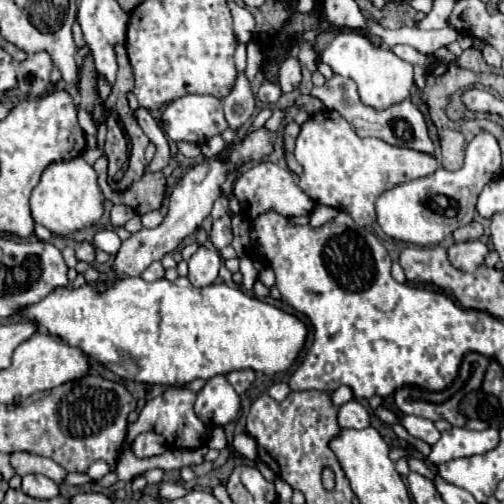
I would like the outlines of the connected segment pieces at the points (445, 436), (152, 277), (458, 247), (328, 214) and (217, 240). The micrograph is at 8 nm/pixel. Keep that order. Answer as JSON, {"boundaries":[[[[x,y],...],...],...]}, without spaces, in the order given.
{"boundaries":[[[[451,428],[441,432],[437,444],[433,444],[431,454],[427,456],[433,464],[443,464],[461,456],[475,456],[493,450],[499,444],[499,430],[467,430],[467,428]]],[[[153,262],[153,264],[151,264],[151,266],[141,274],[141,278],[147,280],[147,282],[161,280],[161,278],[165,278],[165,268],[161,266],[161,262]]],[[[481,240],[457,242],[447,248],[449,262],[455,268],[461,268],[463,272],[475,272],[483,264],[483,258],[487,252],[489,252],[489,248]]],[[[315,206],[315,210],[311,212],[311,226],[323,226],[325,222],[333,220],[337,216],[337,210],[335,208],[329,208],[329,206]]],[[[229,216],[219,218],[219,220],[213,224],[213,230],[211,230],[209,238],[211,238],[211,242],[213,242],[213,246],[215,246],[217,250],[221,250],[221,248],[229,246],[229,244],[231,244],[231,240],[233,240],[233,232],[231,232],[231,218],[229,218]]]]}

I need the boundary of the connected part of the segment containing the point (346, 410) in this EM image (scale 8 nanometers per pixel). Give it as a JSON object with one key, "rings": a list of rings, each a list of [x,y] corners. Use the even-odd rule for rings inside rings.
{"rings":[[[357,400],[343,404],[339,410],[339,426],[341,428],[367,428],[369,422],[371,422],[371,416],[369,416],[367,408]]]}

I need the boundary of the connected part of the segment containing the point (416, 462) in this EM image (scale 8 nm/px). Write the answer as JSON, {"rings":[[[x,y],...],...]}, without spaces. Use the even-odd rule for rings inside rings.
{"rings":[[[409,458],[409,460],[407,460],[407,464],[409,464],[409,468],[411,468],[413,472],[419,472],[421,476],[425,476],[425,478],[433,480],[433,474],[431,474],[431,470],[425,466],[425,462],[423,462],[423,460],[419,460],[419,458]]]}

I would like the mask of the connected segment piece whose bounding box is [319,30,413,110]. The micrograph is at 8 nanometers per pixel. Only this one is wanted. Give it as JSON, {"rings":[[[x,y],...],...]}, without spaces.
{"rings":[[[341,30],[333,42],[319,54],[319,60],[329,64],[331,70],[343,78],[351,78],[357,84],[359,98],[365,106],[371,108],[389,108],[393,104],[399,104],[401,100],[407,100],[413,88],[413,66],[401,58],[397,58],[393,52],[389,52],[385,46],[373,46],[371,40],[355,30]]]}

